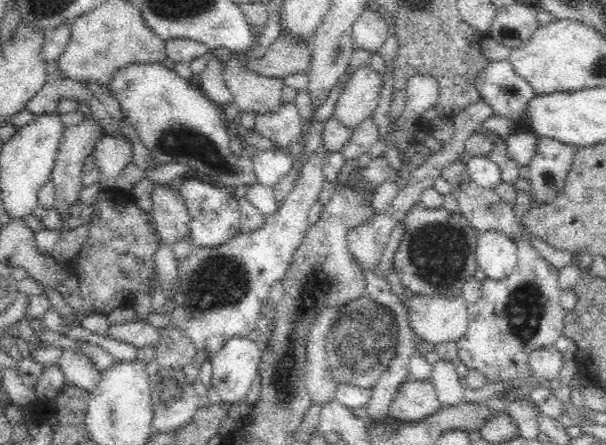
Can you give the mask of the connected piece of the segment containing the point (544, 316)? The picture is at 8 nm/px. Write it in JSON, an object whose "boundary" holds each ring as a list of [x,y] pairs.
{"boundary":[[[527,241],[517,245],[517,267],[513,273],[504,280],[494,281],[486,278],[481,284],[481,295],[477,303],[471,307],[468,316],[467,331],[457,342],[459,361],[466,364],[472,370],[478,370],[484,374],[486,383],[509,384],[511,388],[518,388],[522,384],[530,382],[532,377],[529,367],[529,356],[532,351],[542,347],[554,347],[556,341],[563,335],[565,327],[565,310],[559,303],[560,292],[558,282],[558,269],[548,263],[539,255]]]}

